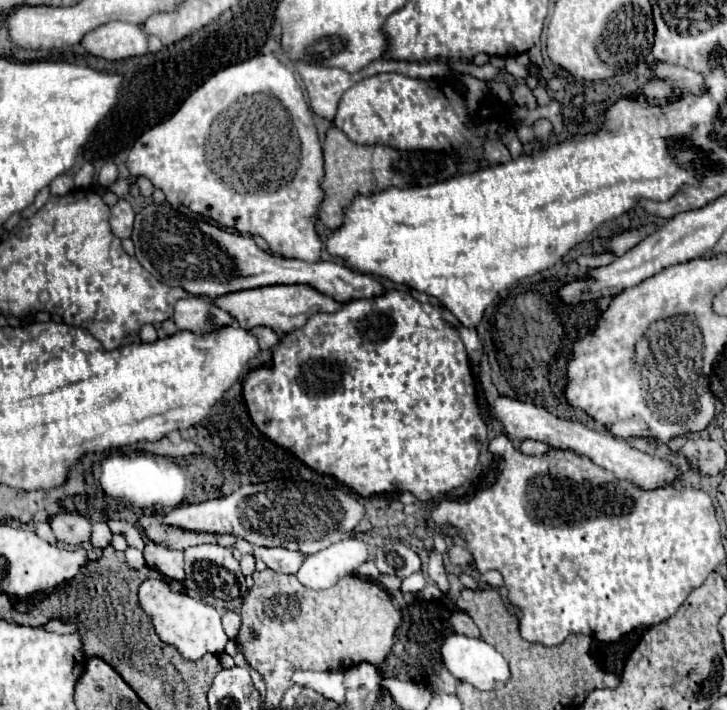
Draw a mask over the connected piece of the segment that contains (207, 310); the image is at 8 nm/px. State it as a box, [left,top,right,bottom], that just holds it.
[174,296,234,334]

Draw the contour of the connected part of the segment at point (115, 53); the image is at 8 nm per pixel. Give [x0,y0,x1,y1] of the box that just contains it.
[80,22,148,60]

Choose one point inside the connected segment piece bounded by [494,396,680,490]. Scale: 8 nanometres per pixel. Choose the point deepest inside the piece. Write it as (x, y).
(521, 420)

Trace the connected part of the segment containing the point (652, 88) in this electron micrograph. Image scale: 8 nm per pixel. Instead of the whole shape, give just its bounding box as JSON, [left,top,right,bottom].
[640,80,676,104]

